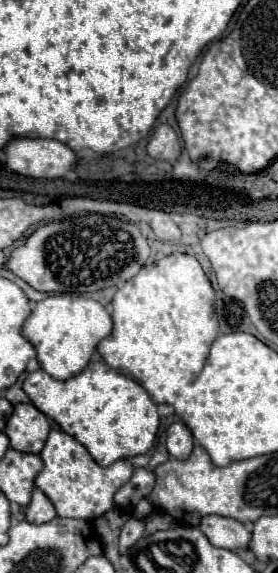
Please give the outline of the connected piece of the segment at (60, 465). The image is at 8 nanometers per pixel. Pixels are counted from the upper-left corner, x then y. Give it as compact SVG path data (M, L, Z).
M52 429L48 441L40 453L44 461L44 469L36 477L36 487L52 501L58 517L72 517L72 519L96 519L102 517L106 511L114 507L114 493L120 485L124 485L134 467L128 459L120 459L110 467L100 467L86 447L78 443L72 435Z

